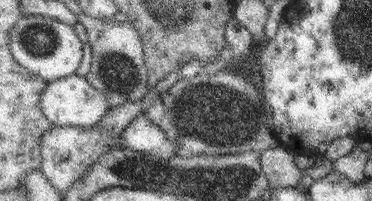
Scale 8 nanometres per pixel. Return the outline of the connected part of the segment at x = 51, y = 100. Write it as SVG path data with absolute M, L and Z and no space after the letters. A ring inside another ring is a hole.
M77 73L62 79L48 82L44 94L42 94L42 104L44 115L54 126L80 126L92 128L98 125L104 114L110 108L108 96L104 92L96 89L86 76L80 76Z

